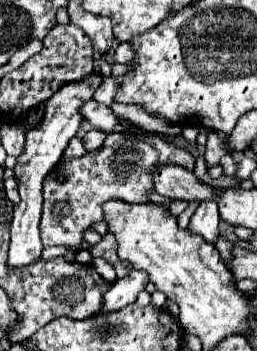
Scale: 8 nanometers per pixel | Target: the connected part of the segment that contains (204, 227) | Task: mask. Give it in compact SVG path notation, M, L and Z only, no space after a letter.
M202 202L192 216L192 220L188 224L188 230L192 234L204 236L204 240L210 242L210 244L216 244L216 240L220 236L218 224L220 224L218 206L214 206L214 202Z

